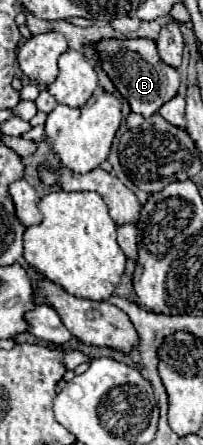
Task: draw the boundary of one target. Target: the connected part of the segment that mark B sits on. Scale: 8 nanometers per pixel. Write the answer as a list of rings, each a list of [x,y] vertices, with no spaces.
[[[145,38],[137,40],[109,40],[97,46],[97,52],[103,60],[103,70],[113,78],[117,90],[129,100],[131,110],[145,118],[153,116],[165,102],[177,96],[179,76],[175,70],[165,70],[165,62],[161,62],[157,48],[153,42]]]

